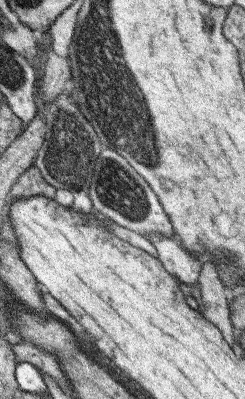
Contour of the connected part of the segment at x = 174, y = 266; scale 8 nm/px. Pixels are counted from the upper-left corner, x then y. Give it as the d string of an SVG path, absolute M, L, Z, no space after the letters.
M152 232L148 240L154 246L154 254L156 254L154 258L162 263L168 274L188 286L198 282L203 259L192 257L190 252L186 252L175 235L164 236Z

